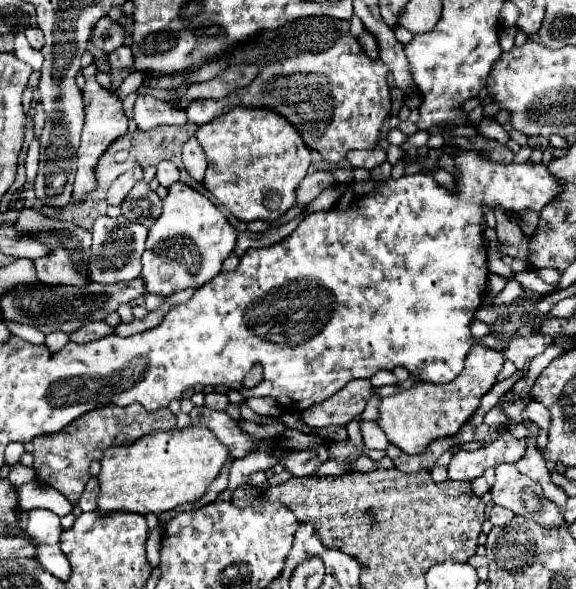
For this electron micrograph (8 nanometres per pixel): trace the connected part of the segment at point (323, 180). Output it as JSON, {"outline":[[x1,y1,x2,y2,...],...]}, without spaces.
{"outline":[[327,170,327,172,313,172,313,174,307,174,305,180,301,182,299,190,297,190,297,204,309,204,313,202,319,192,323,192,325,188,331,188,335,186,337,180,333,178,333,174]]}

